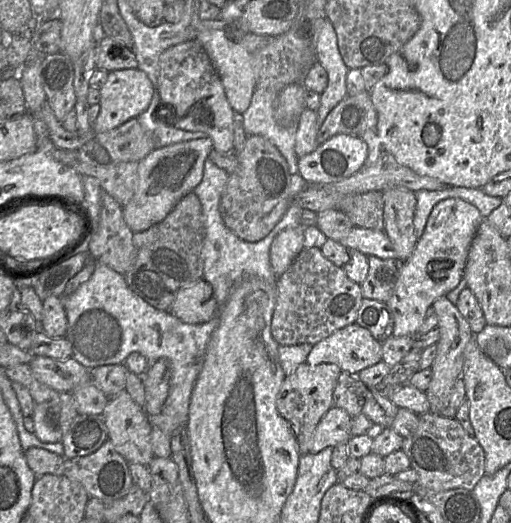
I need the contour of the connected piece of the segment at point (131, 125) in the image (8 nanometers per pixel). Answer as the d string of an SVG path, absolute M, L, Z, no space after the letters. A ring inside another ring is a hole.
M137 118L110 131L96 134L94 141L107 151L114 162L139 162L155 149L153 136Z

